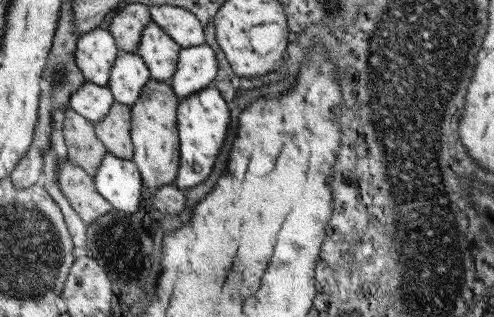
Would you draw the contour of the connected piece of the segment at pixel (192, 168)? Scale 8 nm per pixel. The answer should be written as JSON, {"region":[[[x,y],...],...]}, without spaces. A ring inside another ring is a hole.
{"region":[[[208,87],[180,99],[177,107],[177,129],[180,142],[180,168],[174,185],[178,188],[191,188],[202,183],[216,163],[216,157],[228,137],[231,110],[216,87]]]}

